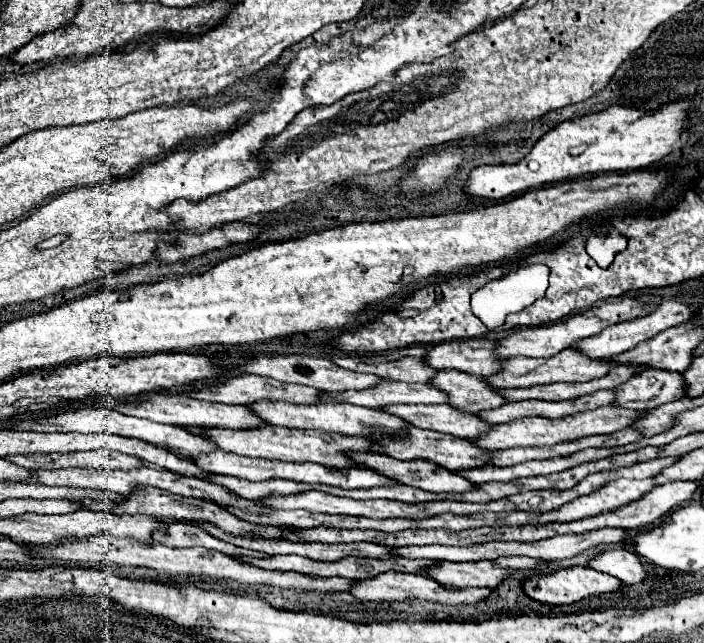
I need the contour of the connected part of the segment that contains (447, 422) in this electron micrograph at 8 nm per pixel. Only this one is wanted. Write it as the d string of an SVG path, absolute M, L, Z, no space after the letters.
M390 404L390 406L384 406L382 412L398 416L416 428L452 434L452 436L466 438L466 440L476 438L476 434L482 434L484 430L488 430L488 424L480 422L480 418L476 418L474 414L452 410L452 406L448 404L436 404L436 406Z

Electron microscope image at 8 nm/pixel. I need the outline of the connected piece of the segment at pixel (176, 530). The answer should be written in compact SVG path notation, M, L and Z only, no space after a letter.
M170 524L166 530L154 530L152 532L154 542L170 546L170 548L188 548L188 546L204 546L204 548L212 548L212 550L220 550L222 554L228 556L244 556L244 554L252 554L252 556L266 556L266 554L256 554L252 550L240 550L238 546L232 546L228 542L222 542L214 536L210 536L206 530L200 530L194 524Z

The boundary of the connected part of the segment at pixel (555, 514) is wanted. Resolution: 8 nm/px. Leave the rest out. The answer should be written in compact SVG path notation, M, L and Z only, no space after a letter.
M620 478L620 480L612 480L608 484L604 484L602 488L598 488L596 492L592 494L586 494L582 498L576 498L574 502L568 502L556 510L550 510L550 512L506 512L502 516L502 522L506 526L524 526L524 524L532 524L532 522L572 522L576 518L588 518L592 514L600 514L600 512L608 512L608 510L616 510L628 502L634 502L636 498L642 498L646 494L646 490L652 490L654 488L654 482L652 478L648 480L626 480L626 478Z

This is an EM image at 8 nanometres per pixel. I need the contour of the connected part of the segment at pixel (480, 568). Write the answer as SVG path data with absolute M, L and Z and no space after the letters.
M496 558L480 562L438 562L426 570L426 576L434 578L438 584L454 588L496 588L510 572L536 568L540 560L532 558Z

